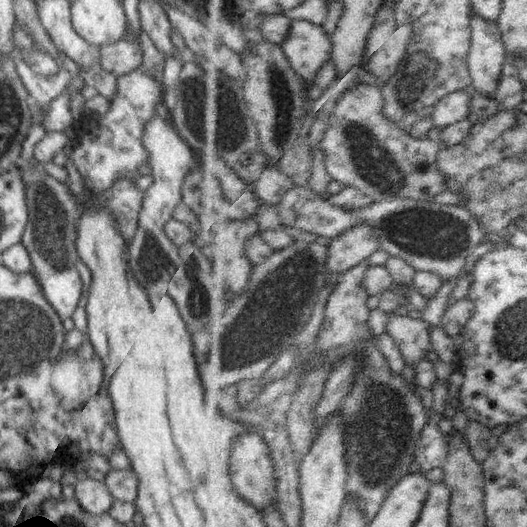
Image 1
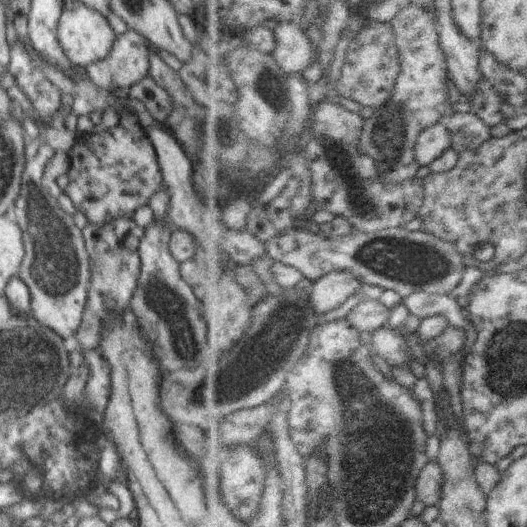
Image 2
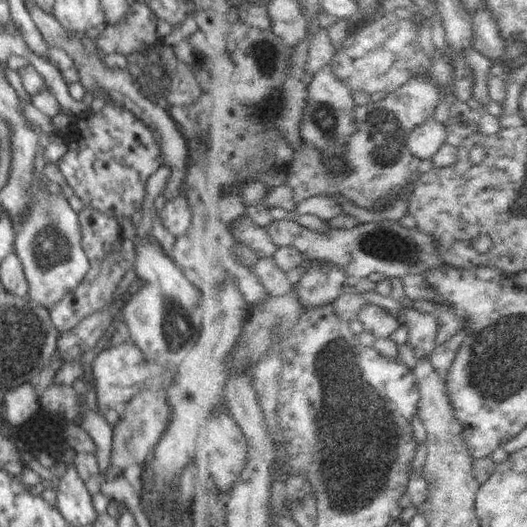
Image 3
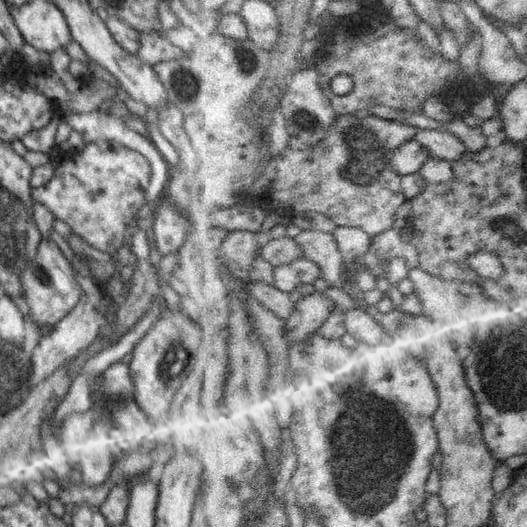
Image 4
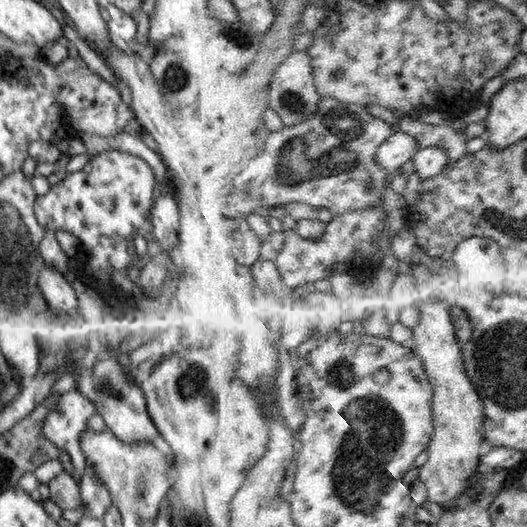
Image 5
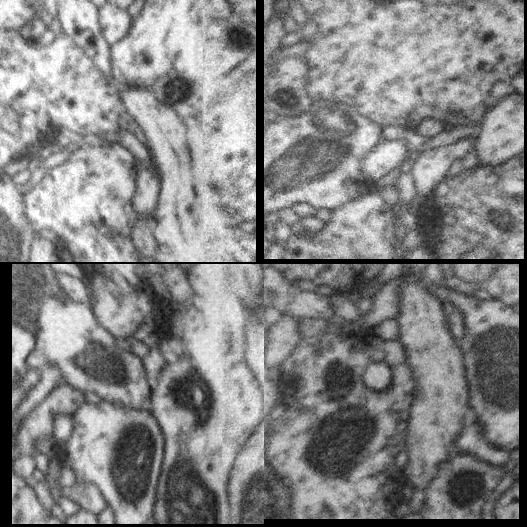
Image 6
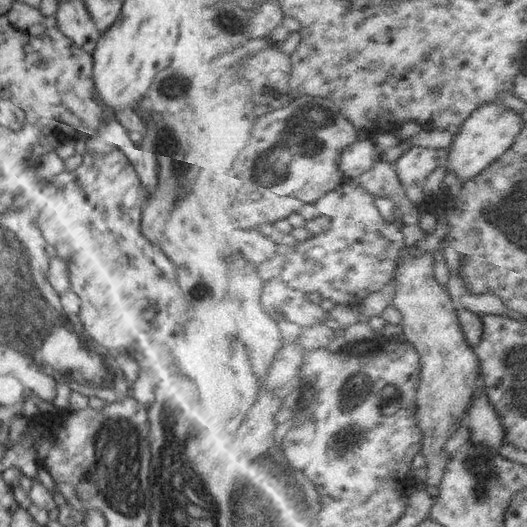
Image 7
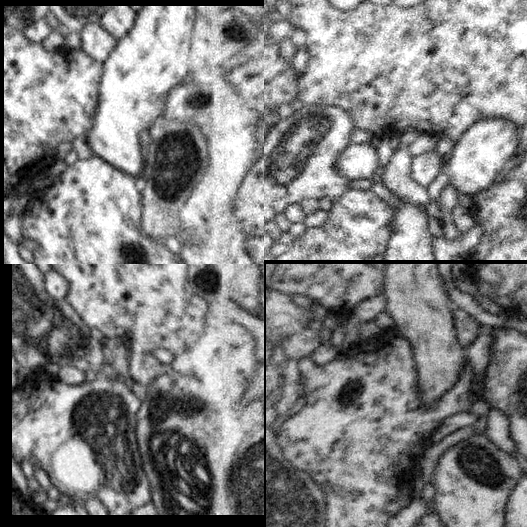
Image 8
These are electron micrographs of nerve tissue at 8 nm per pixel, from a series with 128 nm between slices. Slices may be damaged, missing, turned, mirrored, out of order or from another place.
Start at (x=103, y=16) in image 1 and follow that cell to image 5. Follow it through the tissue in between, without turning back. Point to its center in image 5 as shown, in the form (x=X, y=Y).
(x=21, y=18)

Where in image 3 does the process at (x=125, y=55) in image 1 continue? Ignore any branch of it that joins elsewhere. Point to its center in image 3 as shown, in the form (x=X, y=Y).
(x=139, y=30)

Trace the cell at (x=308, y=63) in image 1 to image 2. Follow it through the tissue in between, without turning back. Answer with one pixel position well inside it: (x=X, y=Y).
(x=297, y=54)

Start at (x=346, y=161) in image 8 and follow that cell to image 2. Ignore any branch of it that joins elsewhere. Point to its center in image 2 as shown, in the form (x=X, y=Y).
(x=436, y=141)

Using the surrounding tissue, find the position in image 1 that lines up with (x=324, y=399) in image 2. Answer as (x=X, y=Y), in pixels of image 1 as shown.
(x=327, y=366)

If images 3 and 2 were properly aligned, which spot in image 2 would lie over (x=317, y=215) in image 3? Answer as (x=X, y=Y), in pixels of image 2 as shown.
(x=317, y=230)

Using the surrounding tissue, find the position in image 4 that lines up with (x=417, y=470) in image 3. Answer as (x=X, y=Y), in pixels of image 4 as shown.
(x=434, y=478)

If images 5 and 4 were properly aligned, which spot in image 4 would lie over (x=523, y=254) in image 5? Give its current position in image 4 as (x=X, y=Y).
(x=526, y=262)

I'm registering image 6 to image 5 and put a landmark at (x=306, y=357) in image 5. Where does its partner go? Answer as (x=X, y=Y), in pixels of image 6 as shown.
(x=298, y=356)

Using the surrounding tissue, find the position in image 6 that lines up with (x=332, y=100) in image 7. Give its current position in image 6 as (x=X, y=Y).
(x=341, y=103)

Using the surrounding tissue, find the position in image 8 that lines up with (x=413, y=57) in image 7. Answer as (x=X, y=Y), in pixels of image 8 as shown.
(x=426, y=61)

